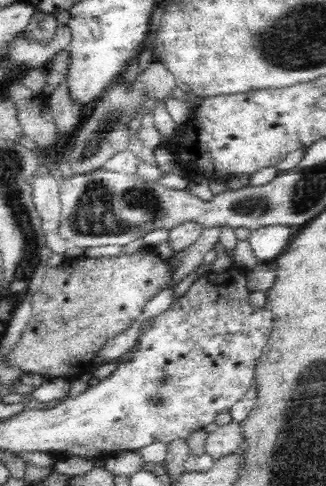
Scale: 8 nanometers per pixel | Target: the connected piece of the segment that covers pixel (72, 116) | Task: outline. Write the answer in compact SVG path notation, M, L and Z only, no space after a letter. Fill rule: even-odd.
M66 79L48 96L51 109L54 110L58 130L75 136L82 119L82 105L71 100Z

